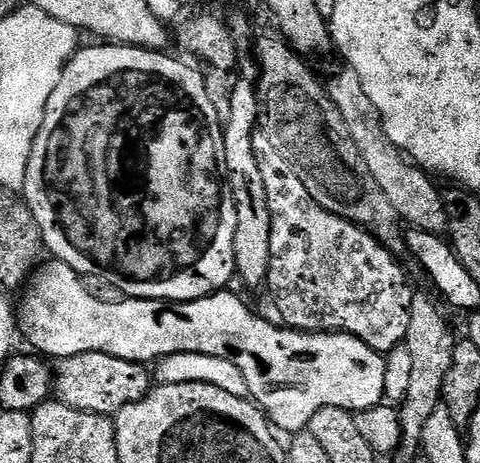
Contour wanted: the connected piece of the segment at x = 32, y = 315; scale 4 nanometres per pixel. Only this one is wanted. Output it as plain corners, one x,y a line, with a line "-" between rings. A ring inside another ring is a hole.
52,259
50,263
40,263
31,273
22,289
23,301
17,304
18,335
22,339
24,336
36,348
32,349
44,357
100,352
136,362
158,362
173,354
209,354
209,358
225,358
225,362
233,362
233,366
245,374
247,396
259,405
280,433
286,434
304,431
313,414
322,408
343,408
354,414
384,403
386,355
374,352
368,344
361,342
361,338
350,336
348,332
297,332
278,323
270,324
254,316
250,306
231,290
212,292
199,300
178,302
130,298
120,298
115,304
97,302
97,298
85,290
83,277
78,272
60,260

